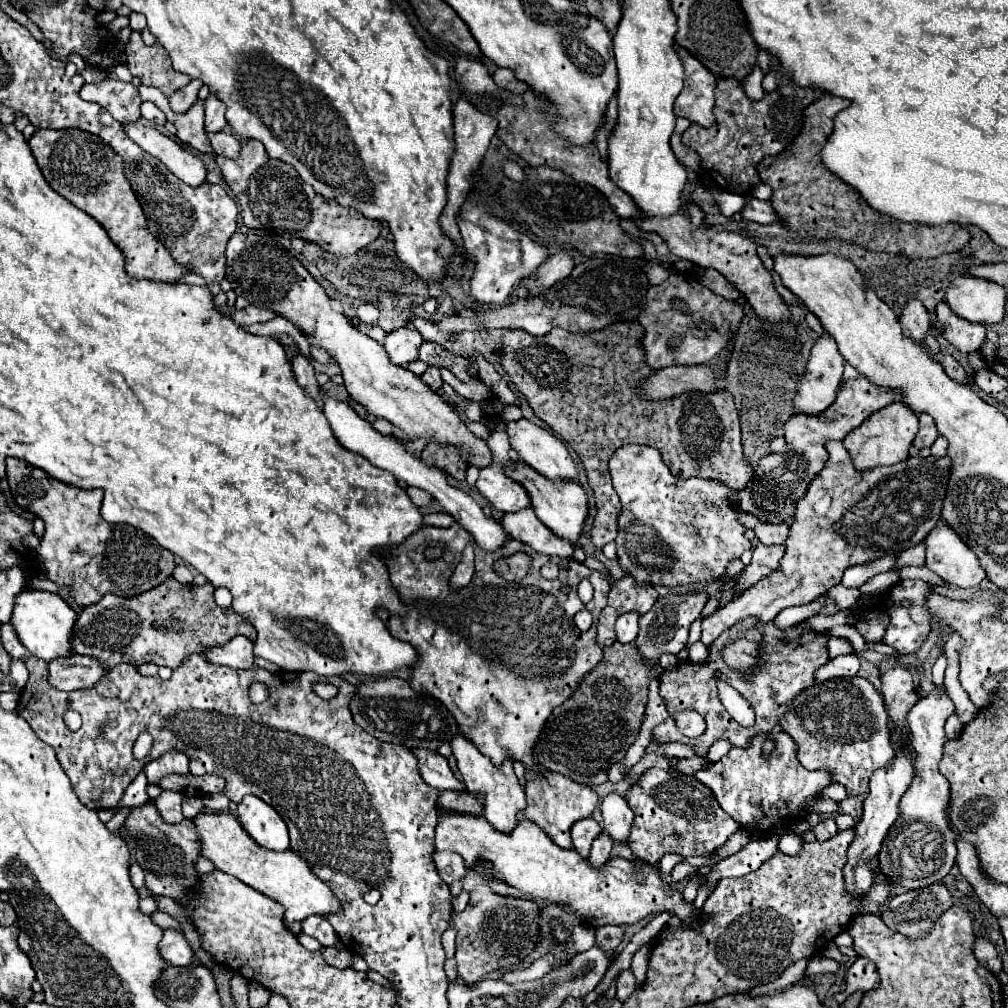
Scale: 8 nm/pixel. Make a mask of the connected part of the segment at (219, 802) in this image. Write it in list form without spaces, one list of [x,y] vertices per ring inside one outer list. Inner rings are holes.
[[[223,793],[213,794],[210,795],[210,797],[204,796],[202,799],[205,807],[208,807],[215,812],[228,809],[230,804],[230,800]]]

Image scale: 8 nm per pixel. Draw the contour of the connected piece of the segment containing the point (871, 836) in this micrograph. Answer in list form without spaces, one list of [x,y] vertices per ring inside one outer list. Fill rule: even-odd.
[[[901,749],[891,765],[885,765],[883,769],[877,769],[873,775],[871,775],[871,781],[869,781],[869,793],[863,801],[863,817],[861,821],[855,825],[855,841],[851,843],[849,851],[847,851],[847,857],[849,857],[849,863],[845,867],[845,883],[847,883],[847,891],[855,893],[855,895],[865,895],[873,883],[873,873],[867,869],[867,863],[871,857],[877,857],[879,849],[881,849],[881,841],[883,837],[887,835],[889,827],[895,823],[897,819],[897,803],[901,799],[901,795],[907,791],[907,787],[911,785],[911,779],[913,779],[913,757],[911,753],[907,753],[907,749]]]

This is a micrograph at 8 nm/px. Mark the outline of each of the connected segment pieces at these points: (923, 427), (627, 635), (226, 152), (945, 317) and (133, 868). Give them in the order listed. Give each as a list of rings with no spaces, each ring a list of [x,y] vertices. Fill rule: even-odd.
[[[921,413],[921,415],[919,415],[919,431],[917,431],[917,437],[915,437],[913,445],[915,445],[917,449],[931,447],[937,437],[939,437],[939,433],[937,433],[937,427],[935,427],[933,419],[931,419],[929,415]]]
[[[625,613],[617,619],[615,623],[615,633],[617,633],[617,641],[619,643],[633,643],[637,637],[637,629],[639,629],[639,613]]]
[[[219,131],[219,133],[207,133],[207,139],[209,139],[209,143],[211,143],[211,147],[217,155],[231,157],[231,159],[239,155],[241,147],[239,147],[239,141],[233,135]]]
[[[945,303],[937,305],[935,315],[937,315],[939,323],[943,325],[943,337],[955,349],[959,349],[963,353],[971,353],[971,351],[977,351],[979,345],[983,345],[985,325],[969,323],[969,321],[957,317],[955,313],[951,313],[951,309]]]
[[[131,863],[131,865],[129,865],[129,877],[131,877],[131,883],[135,885],[135,889],[141,889],[141,887],[145,885],[143,869],[141,869],[137,863]]]

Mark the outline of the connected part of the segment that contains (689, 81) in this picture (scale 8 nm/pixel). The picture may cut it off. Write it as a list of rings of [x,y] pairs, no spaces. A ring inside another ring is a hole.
[[[675,45],[677,55],[683,61],[685,67],[685,87],[679,93],[675,101],[675,115],[685,117],[701,127],[715,125],[715,115],[713,115],[713,105],[715,105],[715,87],[717,79],[715,75],[703,67],[687,49]]]

